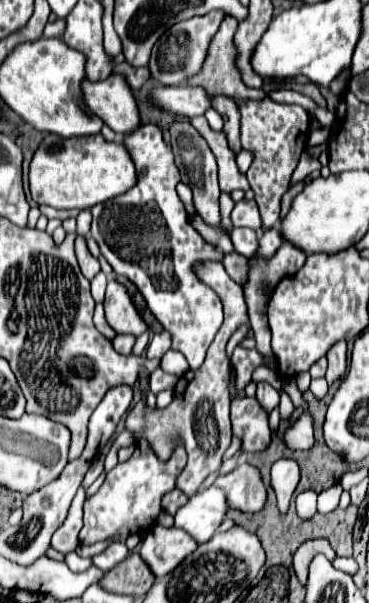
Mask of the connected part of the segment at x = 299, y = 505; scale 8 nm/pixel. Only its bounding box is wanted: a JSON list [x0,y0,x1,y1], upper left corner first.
[296,490,318,520]

